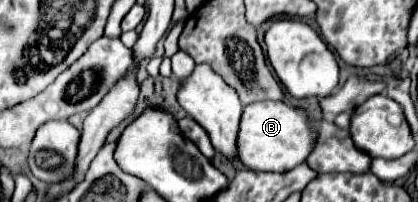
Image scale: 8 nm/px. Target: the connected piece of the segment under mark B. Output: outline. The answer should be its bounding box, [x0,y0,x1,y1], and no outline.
[236,102,314,172]

